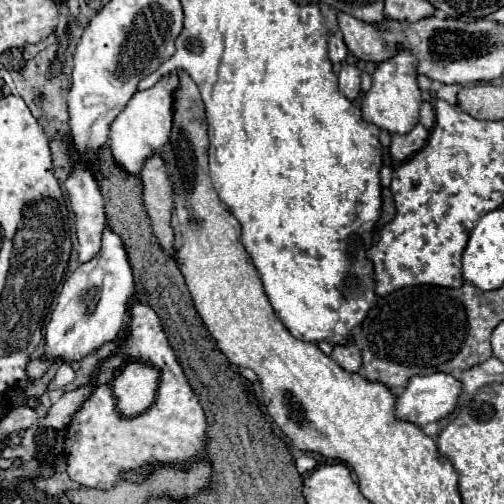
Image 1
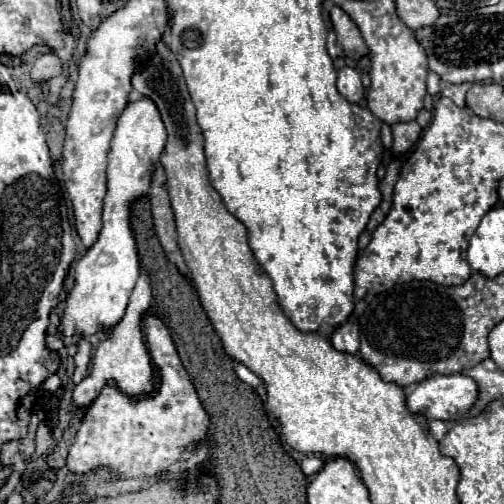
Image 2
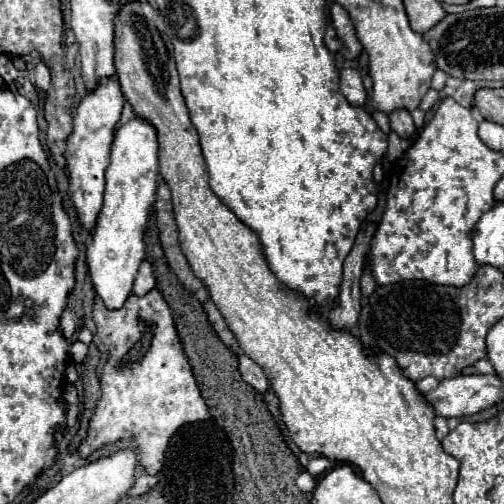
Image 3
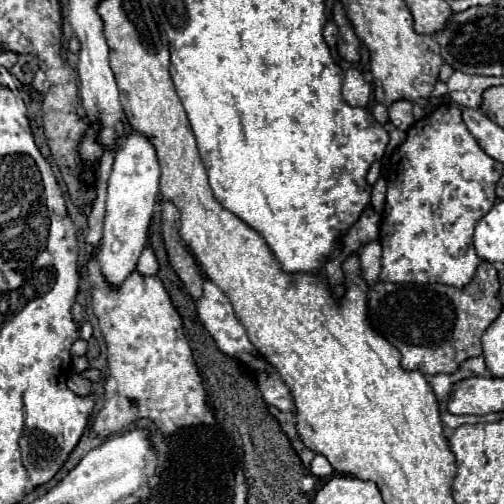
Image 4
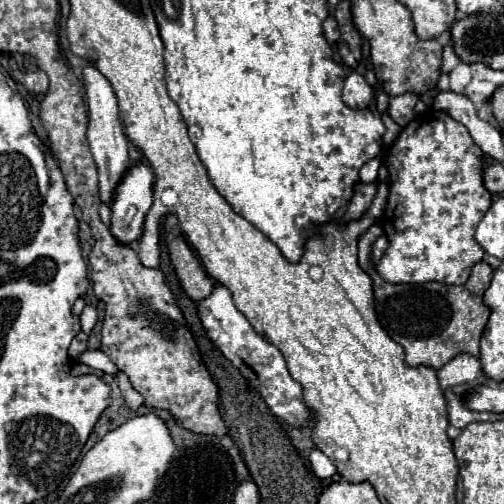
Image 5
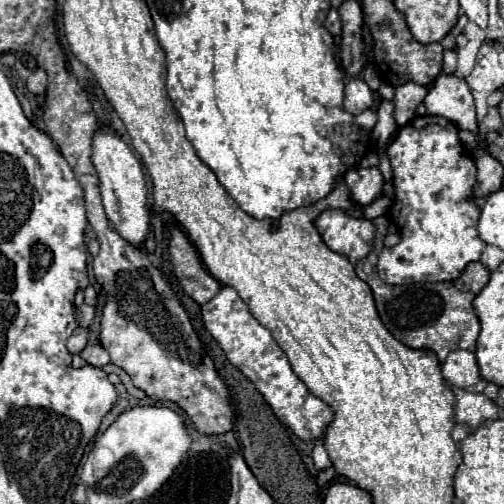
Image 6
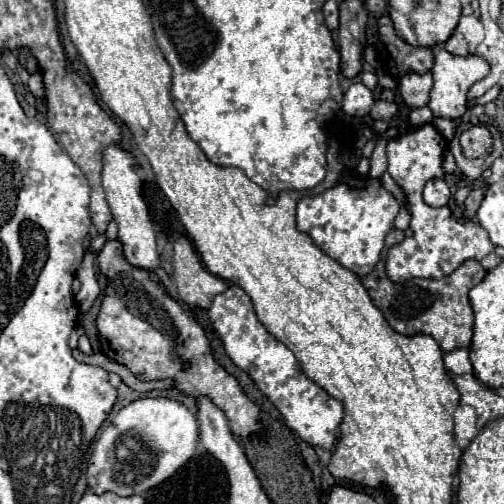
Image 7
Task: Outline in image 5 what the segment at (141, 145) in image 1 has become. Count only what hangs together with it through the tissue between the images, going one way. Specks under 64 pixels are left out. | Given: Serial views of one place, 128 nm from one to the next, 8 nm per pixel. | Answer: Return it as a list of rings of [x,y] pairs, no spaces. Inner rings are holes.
[[[140,162],[132,166],[116,188],[112,202],[112,228],[110,232],[122,244],[134,242],[142,234],[144,216],[152,206],[154,172],[150,164]]]

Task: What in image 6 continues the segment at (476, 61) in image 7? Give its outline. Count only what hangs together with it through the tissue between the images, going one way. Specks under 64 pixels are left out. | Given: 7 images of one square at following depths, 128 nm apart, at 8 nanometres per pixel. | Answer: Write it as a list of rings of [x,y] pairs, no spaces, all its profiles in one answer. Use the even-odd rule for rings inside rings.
[[[440,72],[432,90],[424,98],[428,114],[442,116],[462,130],[476,132],[476,110],[472,92],[464,76]]]

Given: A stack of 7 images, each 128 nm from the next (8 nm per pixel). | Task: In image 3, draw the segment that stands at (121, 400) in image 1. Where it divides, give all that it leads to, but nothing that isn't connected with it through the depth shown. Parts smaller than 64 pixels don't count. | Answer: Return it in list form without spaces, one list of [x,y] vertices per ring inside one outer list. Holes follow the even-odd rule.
[[[144,260],[142,264],[140,264],[140,270],[138,270],[138,274],[136,276],[136,282],[134,282],[134,294],[146,294],[148,290],[152,290],[154,288],[154,272],[152,272],[152,266],[150,266],[150,262],[148,260]]]

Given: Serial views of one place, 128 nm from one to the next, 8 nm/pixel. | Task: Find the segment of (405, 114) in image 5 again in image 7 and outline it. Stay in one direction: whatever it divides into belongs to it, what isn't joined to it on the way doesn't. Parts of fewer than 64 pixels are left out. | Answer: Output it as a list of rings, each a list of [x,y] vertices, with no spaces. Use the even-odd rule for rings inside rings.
[[[410,72],[400,78],[400,96],[410,108],[420,108],[426,106],[430,100],[430,90],[432,90],[432,72],[416,74]]]

